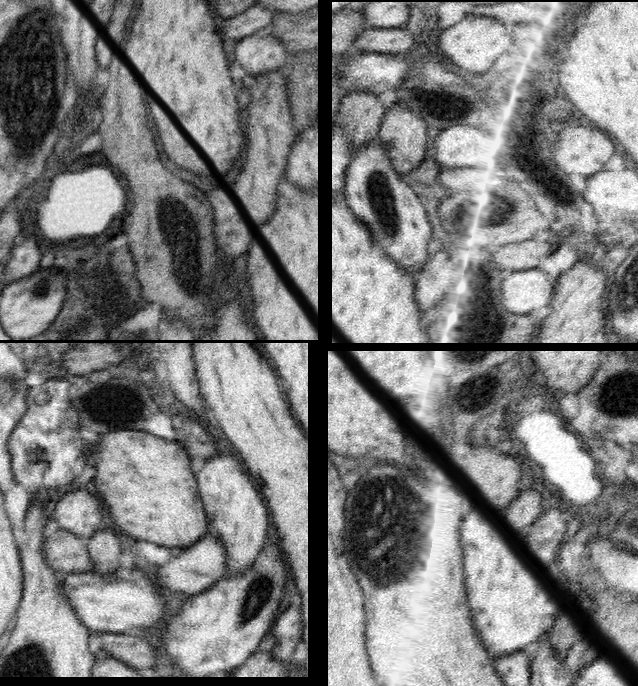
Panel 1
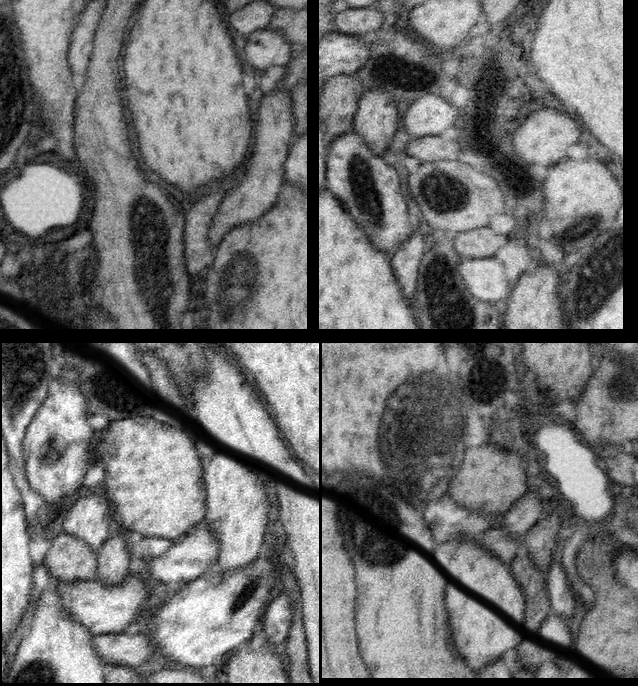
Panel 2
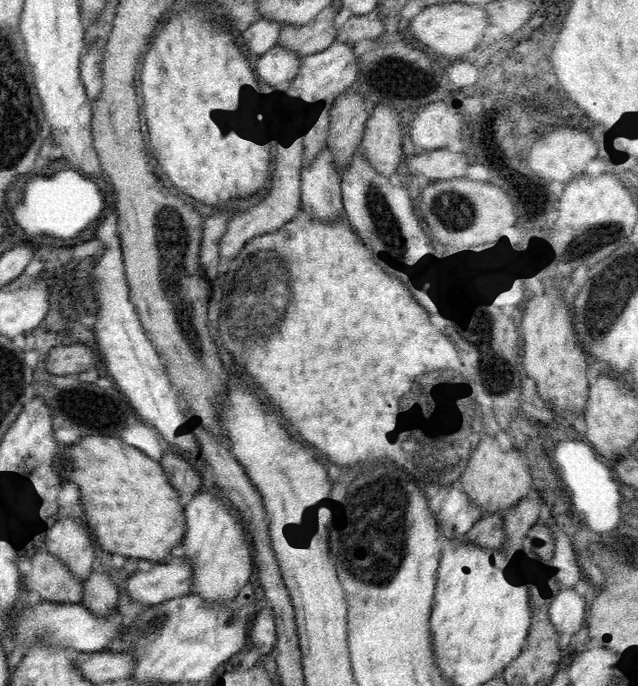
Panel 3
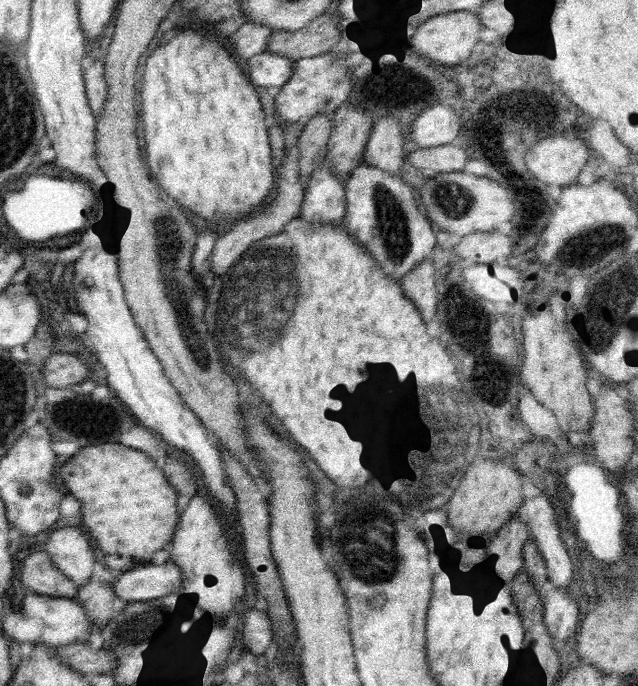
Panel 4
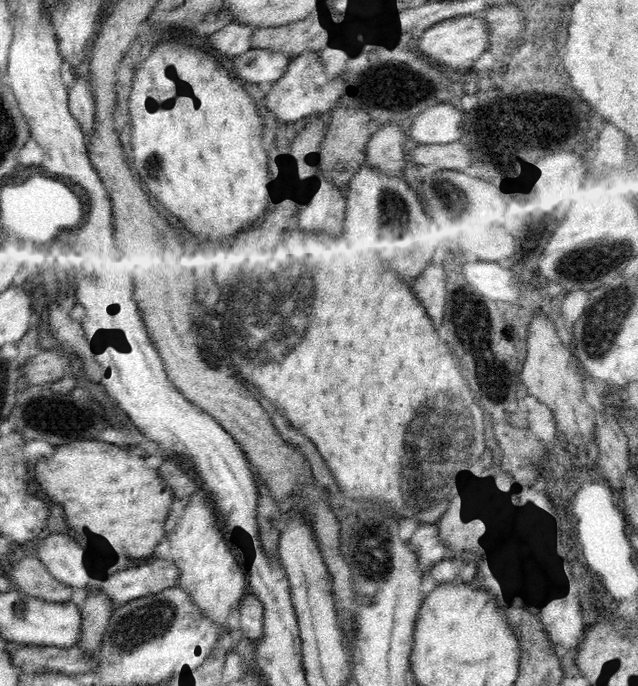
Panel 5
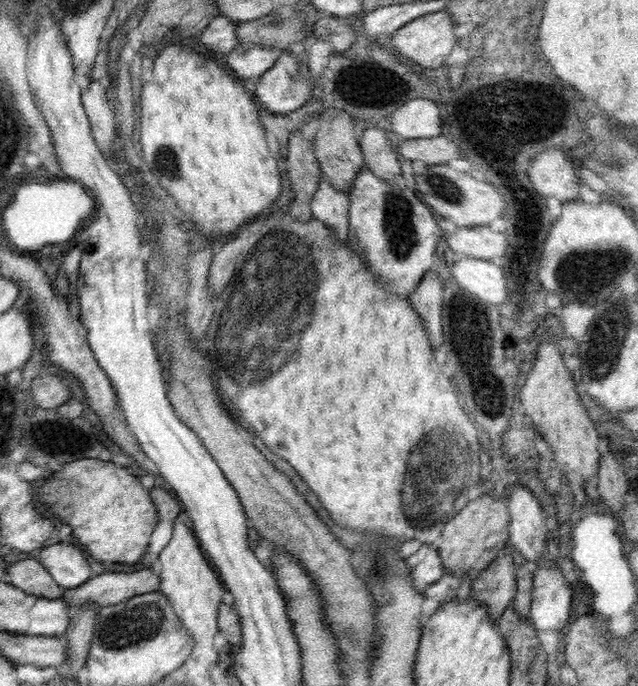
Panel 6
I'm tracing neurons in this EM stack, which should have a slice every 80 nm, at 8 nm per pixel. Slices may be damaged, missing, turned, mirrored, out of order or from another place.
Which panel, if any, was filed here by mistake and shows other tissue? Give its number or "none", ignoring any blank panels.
none

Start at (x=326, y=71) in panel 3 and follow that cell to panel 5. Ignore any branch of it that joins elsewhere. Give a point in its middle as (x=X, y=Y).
(x=304, y=90)

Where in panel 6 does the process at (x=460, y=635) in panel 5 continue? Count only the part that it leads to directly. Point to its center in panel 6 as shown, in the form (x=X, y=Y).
(x=462, y=671)

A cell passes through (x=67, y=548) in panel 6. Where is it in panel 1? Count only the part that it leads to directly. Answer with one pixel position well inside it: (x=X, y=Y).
(x=78, y=513)

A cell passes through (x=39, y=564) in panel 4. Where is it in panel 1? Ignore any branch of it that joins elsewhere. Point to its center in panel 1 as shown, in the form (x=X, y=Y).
(x=65, y=554)

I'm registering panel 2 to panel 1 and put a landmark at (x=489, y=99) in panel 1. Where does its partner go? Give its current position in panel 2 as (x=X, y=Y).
(x=464, y=67)

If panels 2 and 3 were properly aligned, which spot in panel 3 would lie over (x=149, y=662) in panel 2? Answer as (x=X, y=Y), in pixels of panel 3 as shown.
(x=144, y=676)

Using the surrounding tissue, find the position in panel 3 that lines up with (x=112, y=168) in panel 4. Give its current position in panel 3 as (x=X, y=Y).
(x=114, y=167)

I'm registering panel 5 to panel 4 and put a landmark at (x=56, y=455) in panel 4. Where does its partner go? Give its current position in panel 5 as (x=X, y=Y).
(x=37, y=453)

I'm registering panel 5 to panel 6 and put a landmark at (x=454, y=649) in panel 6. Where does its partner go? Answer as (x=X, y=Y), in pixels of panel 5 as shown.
(x=446, y=646)

